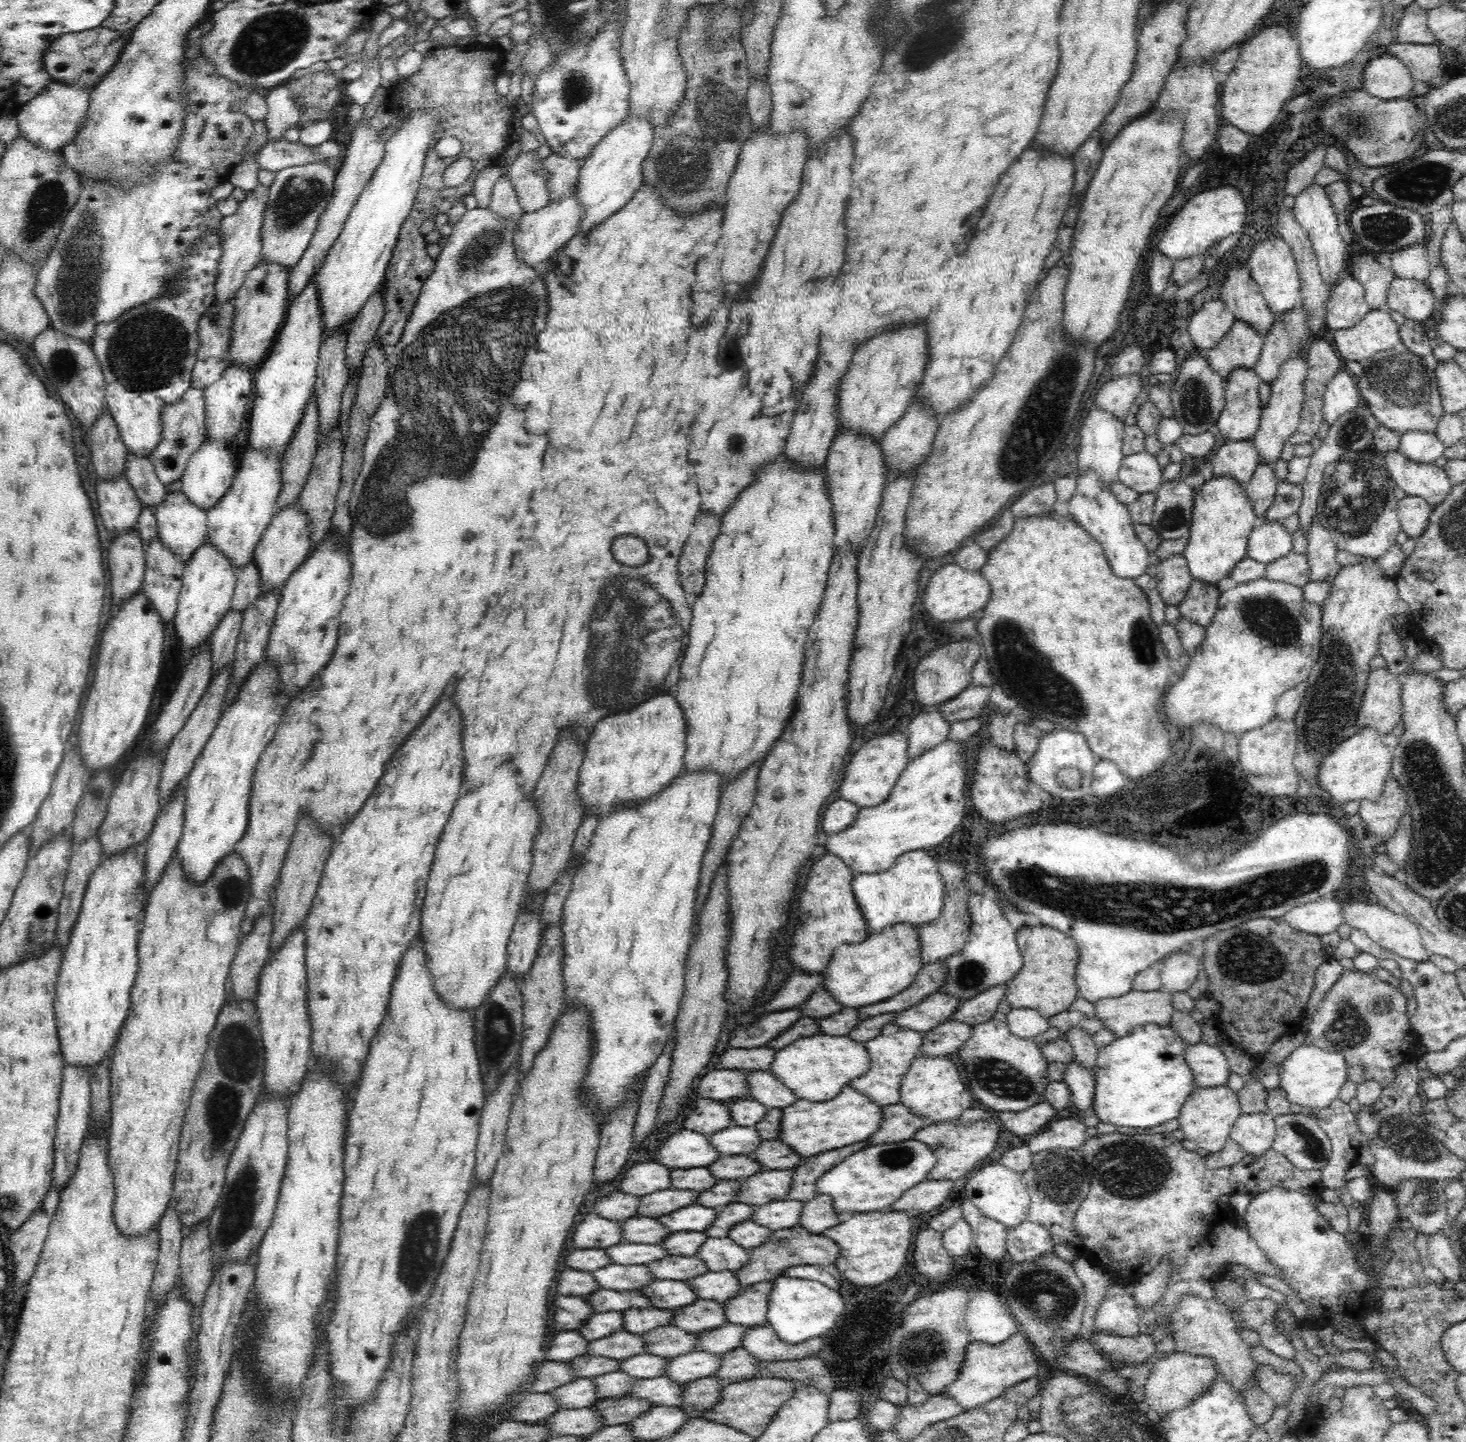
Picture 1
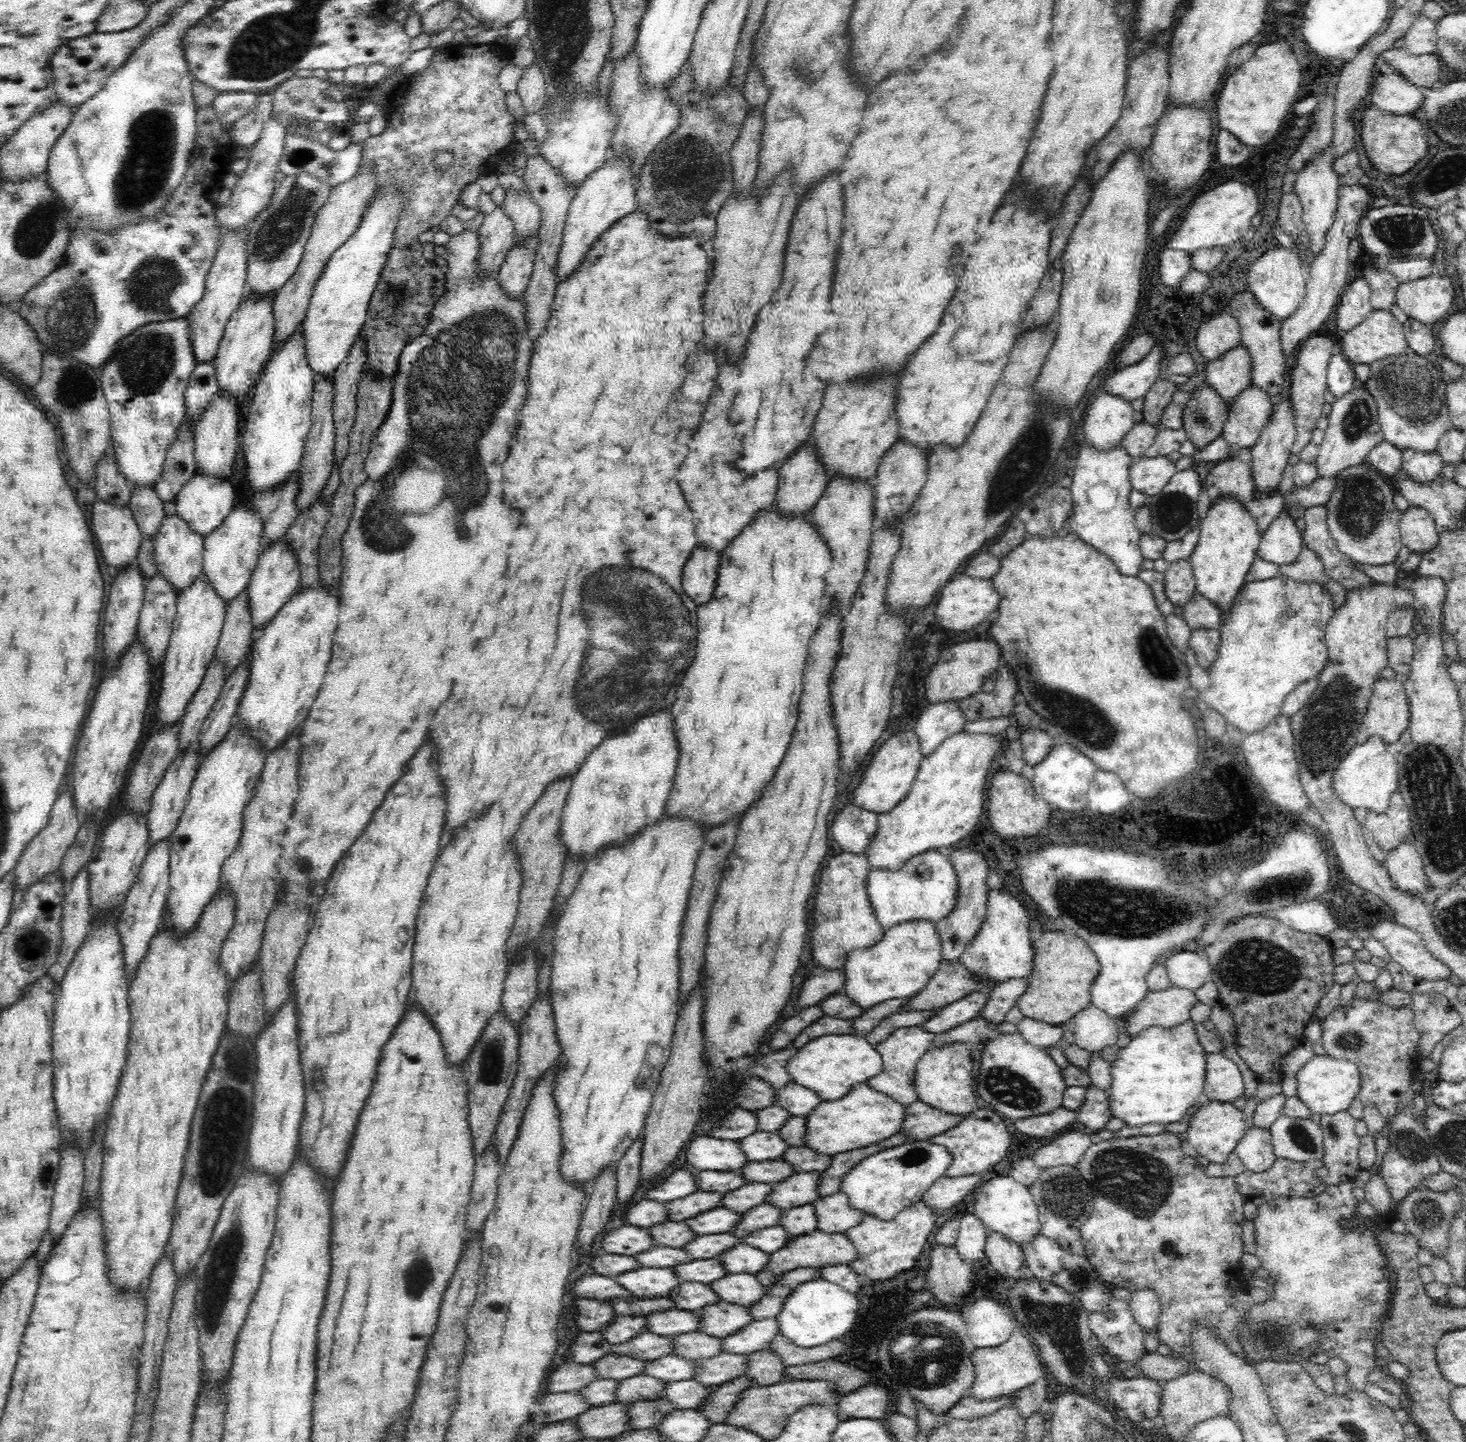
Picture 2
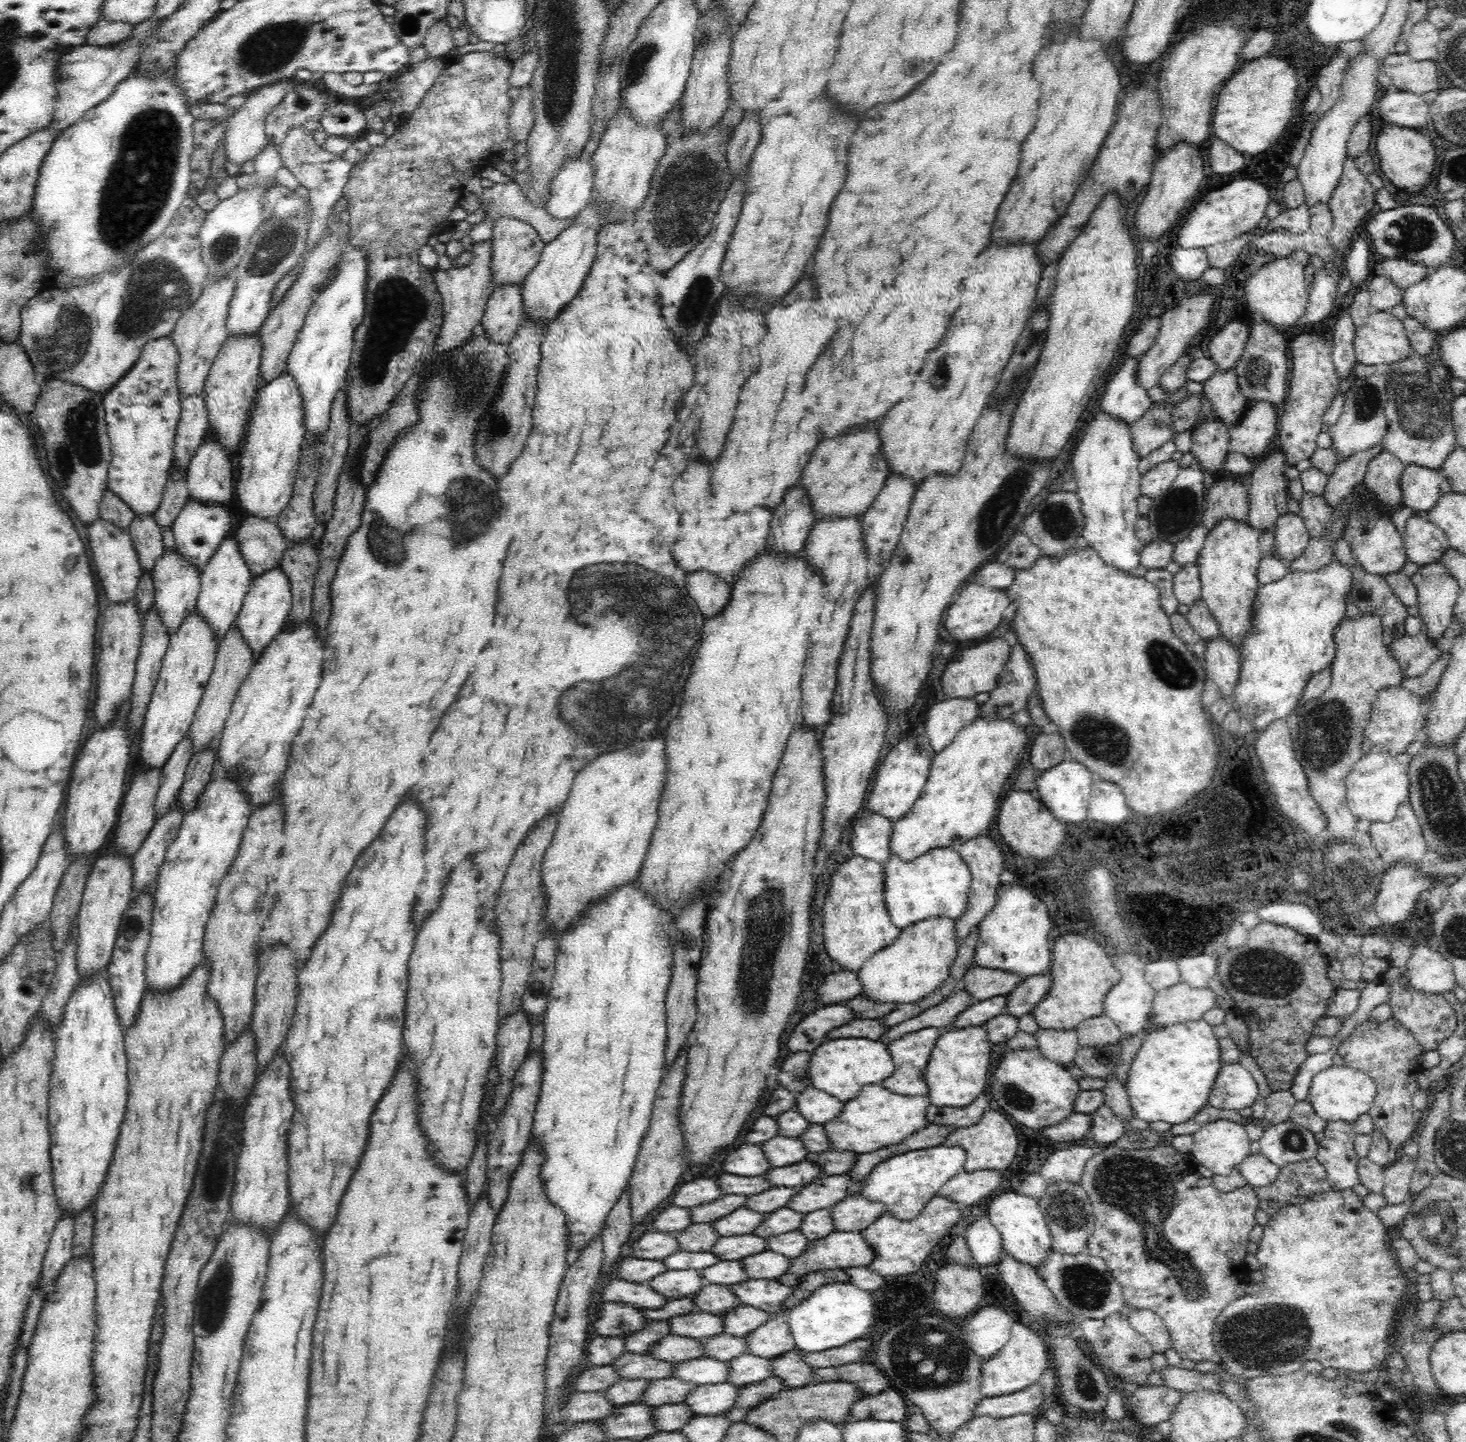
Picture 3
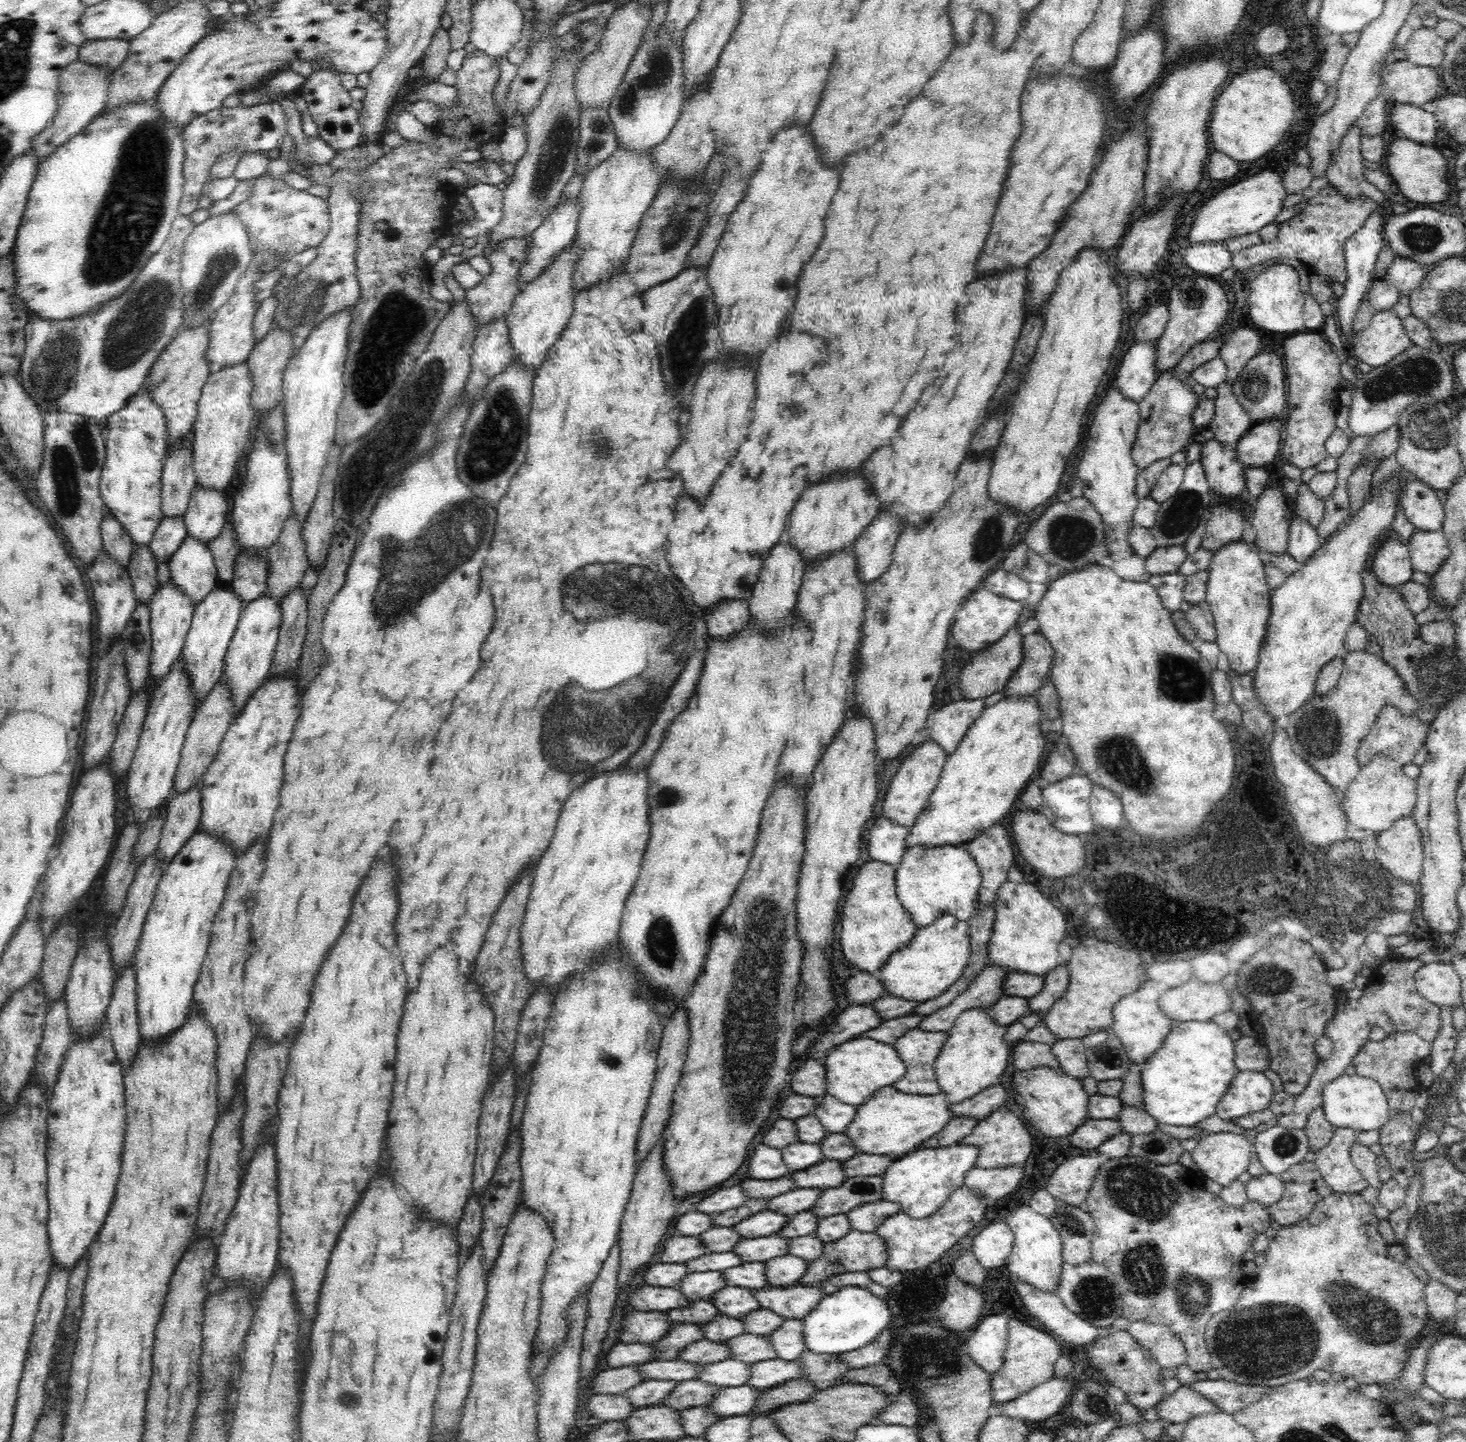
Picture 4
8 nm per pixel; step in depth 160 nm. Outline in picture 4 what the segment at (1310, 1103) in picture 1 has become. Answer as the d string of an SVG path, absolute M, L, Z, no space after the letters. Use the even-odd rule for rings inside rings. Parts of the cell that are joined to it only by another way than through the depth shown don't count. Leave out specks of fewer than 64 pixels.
M1341 1074L1332 1082L1324 1085L1322 1106L1326 1121L1336 1128L1348 1128L1360 1131L1379 1130L1386 1126L1389 1119L1386 1095L1379 1082L1364 1078L1358 1074Z

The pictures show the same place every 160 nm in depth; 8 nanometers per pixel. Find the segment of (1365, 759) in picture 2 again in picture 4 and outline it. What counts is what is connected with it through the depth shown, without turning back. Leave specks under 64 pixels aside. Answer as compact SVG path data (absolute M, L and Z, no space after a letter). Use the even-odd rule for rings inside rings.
M1384 753L1375 754L1356 774L1348 785L1342 798L1342 809L1350 823L1351 829L1379 833L1388 831L1396 820L1413 814L1416 806L1417 786L1404 773L1404 769L1395 760Z

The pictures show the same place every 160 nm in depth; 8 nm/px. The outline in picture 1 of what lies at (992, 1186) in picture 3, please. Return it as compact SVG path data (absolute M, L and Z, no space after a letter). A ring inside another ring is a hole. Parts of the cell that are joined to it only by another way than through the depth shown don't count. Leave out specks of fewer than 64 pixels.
M923 1180L915 1187L906 1190L891 1206L892 1211L908 1211L915 1214L939 1208L948 1198L955 1196L961 1182L945 1180Z

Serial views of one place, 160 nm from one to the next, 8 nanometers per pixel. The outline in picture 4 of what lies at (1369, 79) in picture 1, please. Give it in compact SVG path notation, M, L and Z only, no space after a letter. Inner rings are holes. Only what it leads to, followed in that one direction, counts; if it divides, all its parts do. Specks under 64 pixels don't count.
M1392 102L1389 122L1395 136L1408 138L1423 146L1436 146L1434 136L1439 125L1434 113L1408 103Z

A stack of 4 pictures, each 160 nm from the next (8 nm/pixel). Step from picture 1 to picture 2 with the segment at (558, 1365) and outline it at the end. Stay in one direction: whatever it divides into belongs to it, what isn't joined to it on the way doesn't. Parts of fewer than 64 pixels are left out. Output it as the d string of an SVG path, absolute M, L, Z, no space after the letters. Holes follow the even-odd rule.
M566 1362L560 1364L556 1370L548 1376L548 1392L577 1392L598 1379L594 1364L579 1364L578 1362Z

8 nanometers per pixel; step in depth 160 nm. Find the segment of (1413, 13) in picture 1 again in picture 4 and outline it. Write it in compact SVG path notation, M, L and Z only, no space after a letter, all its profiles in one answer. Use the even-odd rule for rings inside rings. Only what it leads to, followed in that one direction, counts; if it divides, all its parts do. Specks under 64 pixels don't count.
M1420 27L1414 31L1404 48L1407 59L1416 66L1431 66L1437 70L1443 61L1447 40L1432 27Z

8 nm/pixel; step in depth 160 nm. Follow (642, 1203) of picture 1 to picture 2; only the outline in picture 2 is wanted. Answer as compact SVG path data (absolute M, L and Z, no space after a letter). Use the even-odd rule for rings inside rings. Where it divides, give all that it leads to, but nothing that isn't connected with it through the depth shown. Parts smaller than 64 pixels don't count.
M696 1191L684 1198L665 1202L670 1221L683 1221L702 1212L721 1206L723 1194L719 1192Z

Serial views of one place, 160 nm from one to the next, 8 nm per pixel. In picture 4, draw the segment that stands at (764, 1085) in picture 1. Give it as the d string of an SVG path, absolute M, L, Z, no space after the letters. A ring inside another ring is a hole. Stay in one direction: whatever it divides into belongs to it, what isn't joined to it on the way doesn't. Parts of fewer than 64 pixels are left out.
M828 1093L820 1097L821 1103L818 1101L813 1114L828 1133L843 1133L848 1123L855 1118L858 1107L844 1104Z

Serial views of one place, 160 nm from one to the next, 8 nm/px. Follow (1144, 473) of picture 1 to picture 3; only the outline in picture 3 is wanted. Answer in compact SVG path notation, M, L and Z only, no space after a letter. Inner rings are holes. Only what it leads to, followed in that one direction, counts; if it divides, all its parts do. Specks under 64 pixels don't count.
M1173 459L1157 464L1141 477L1141 494L1152 499L1162 496L1178 477L1179 472L1180 466Z

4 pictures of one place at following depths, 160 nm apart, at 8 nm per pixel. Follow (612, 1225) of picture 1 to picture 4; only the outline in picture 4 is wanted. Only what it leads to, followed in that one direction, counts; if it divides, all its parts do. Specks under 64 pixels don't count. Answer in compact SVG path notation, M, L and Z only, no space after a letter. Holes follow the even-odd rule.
M676 1236L665 1238L661 1244L659 1261L670 1264L685 1264L688 1260L694 1260L708 1253L702 1243L693 1236Z

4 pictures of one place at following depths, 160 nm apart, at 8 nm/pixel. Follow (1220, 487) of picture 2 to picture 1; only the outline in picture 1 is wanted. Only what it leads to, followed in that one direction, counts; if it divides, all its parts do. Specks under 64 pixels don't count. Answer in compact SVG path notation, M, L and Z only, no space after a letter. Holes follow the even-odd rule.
M1228 439L1209 459L1214 466L1213 478L1230 476L1242 486L1252 480L1259 465L1258 451L1254 447L1253 439Z

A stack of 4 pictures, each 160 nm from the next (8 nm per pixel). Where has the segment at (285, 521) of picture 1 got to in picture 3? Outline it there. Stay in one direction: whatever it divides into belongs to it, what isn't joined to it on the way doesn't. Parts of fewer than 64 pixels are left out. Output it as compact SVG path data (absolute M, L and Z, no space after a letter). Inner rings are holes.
M272 567L272 570L264 571L253 580L252 588L246 594L235 625L246 639L248 647L252 649L254 662L263 654L265 646L286 626L289 612L292 606L292 589L290 579L280 567Z

